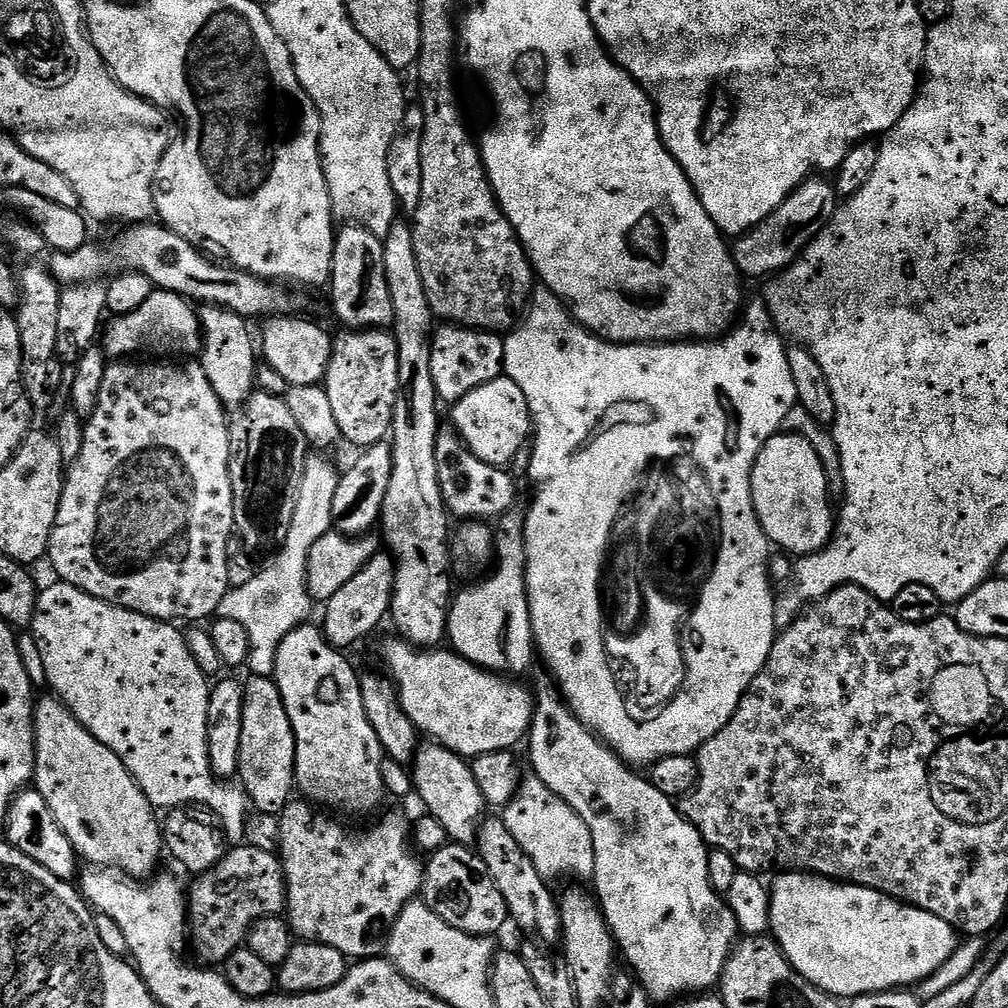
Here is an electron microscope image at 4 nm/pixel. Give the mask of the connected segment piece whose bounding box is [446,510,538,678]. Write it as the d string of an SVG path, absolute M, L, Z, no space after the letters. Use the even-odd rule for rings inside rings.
M519 510L500 517L500 532L498 528L494 536L496 569L485 580L480 580L461 592L459 589L448 605L446 640L451 651L485 672L503 674L508 678L520 678L523 672L530 671L532 659L535 661L538 656L532 639L528 587L524 577L528 567L524 517L525 513Z

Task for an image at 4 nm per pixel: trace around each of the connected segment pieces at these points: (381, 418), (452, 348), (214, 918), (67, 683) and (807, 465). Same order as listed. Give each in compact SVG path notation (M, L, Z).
M355 330L341 331L341 336L337 335L332 341L332 357L330 358L330 366L328 372L324 375L323 389L330 398L330 406L334 409L334 422L338 422L338 430L341 437L352 444L357 444L357 449L363 450L371 446L371 444L381 443L392 431L392 419L394 418L394 406L398 398L398 390L400 383L398 382L398 342L395 335L388 330L369 330L366 332L358 332Z
M451 322L437 327L432 334L430 375L434 377L434 390L445 405L457 404L470 390L486 386L504 375L504 336L494 332L481 332L479 328L461 328Z
M241 846L227 849L226 854L209 872L201 872L186 892L190 917L190 948L196 951L195 959L204 966L220 966L240 948L245 947L248 931L260 920L280 916L288 902L288 891L284 881L284 868L275 851Z
M55 583L37 595L36 617L30 625L42 654L47 687L102 746L118 754L153 808L171 810L199 806L218 818L225 833L231 834L236 828L236 832L242 834L250 815L249 798L242 787L212 775L208 753L210 680L198 662L194 662L185 633L179 632L175 623L117 608L74 586Z
M784 435L771 436L754 462L752 501L769 541L780 547L777 549L799 558L828 546L834 535L834 508L832 512L828 472L815 446L804 436Z

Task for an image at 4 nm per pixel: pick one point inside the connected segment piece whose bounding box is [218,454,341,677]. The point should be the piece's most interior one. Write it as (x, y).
(276, 601)

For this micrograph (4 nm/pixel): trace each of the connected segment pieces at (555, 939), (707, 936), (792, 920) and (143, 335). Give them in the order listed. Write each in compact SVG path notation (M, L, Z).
M503 818L485 819L480 825L478 837L478 855L483 860L490 878L494 878L494 886L502 890L502 898L506 898L509 917L525 932L529 941L535 941L540 946L546 944L559 945L562 940L560 926L560 905L557 897L552 897L549 881L526 858L522 846L514 842L514 834L506 830L506 822Z
M555 687L535 689L532 727L526 744L532 747L531 771L542 782L546 782L546 786L550 786L550 790L554 790L554 794L558 794L558 798L562 798L562 802L566 802L576 811L578 818L582 818L582 822L586 822L586 826L590 830L590 838L594 838L594 874L591 883L596 884L595 899L598 901L600 911L604 913L604 922L608 926L608 931L612 934L619 955L623 959L625 956L628 959L629 966L636 971L637 977L635 976L635 979L640 987L648 993L648 999L660 1005L666 1003L667 1000L676 1002L681 998L688 998L693 994L704 994L715 989L720 983L720 975L724 973L728 957L732 955L733 947L737 943L738 929L734 914L729 910L727 903L710 886L710 878L708 877L708 853L710 849L698 834L696 827L689 820L684 819L683 814L672 798L656 790L648 778L643 775L640 777L636 773L639 771L633 770L629 765L625 764L595 732L589 731L577 719L576 715L568 709L563 696Z
M782 872L773 880L776 881L770 884L771 914L769 916L770 935L772 939L780 947L782 954L790 962L790 966L794 966L794 970L798 970L798 974L802 974L802 978L806 978L815 988L820 988L833 998L841 998L840 996L848 996L847 998L873 996L875 992L904 990L909 986L919 985L920 981L927 978L927 976L933 976L957 950L958 933L956 929L949 926L946 922L942 922L942 918L938 918L921 908L915 908L912 904L904 904L900 900L895 900L895 898L887 896L884 892L870 890L866 886L845 884L838 880L830 880L826 876L814 876L811 872Z
M154 290L138 310L111 322L103 333L102 347L105 355L112 360L123 359L126 354L144 352L168 354L170 358L194 358L203 351L199 313L183 296L173 292Z

